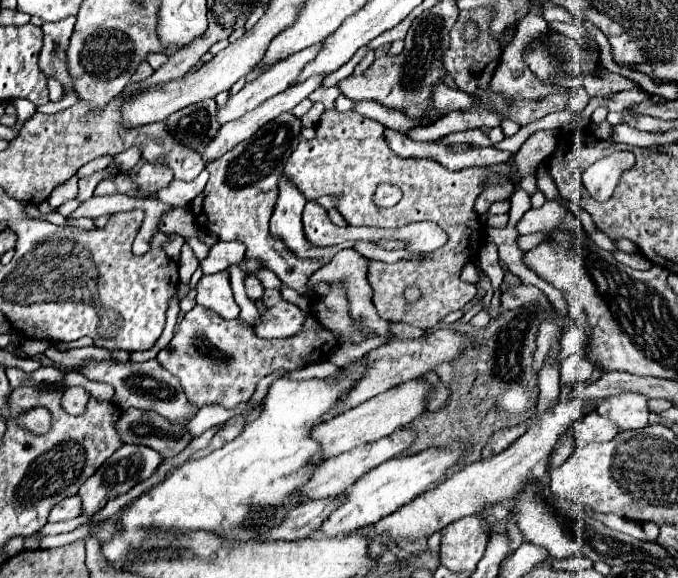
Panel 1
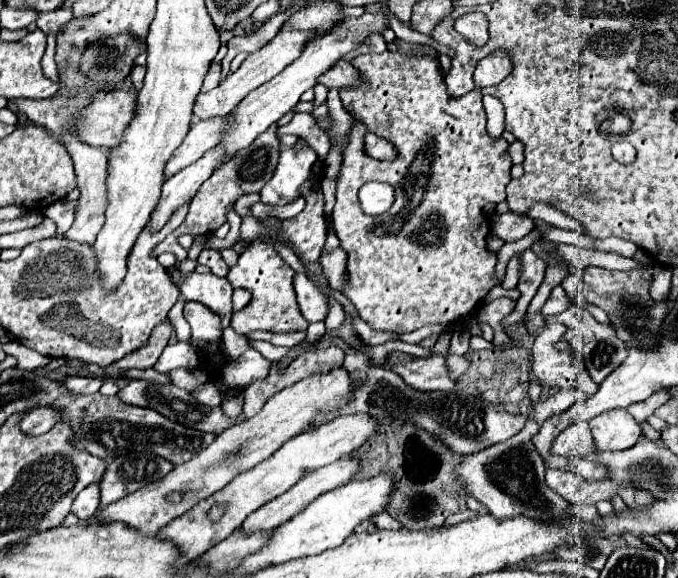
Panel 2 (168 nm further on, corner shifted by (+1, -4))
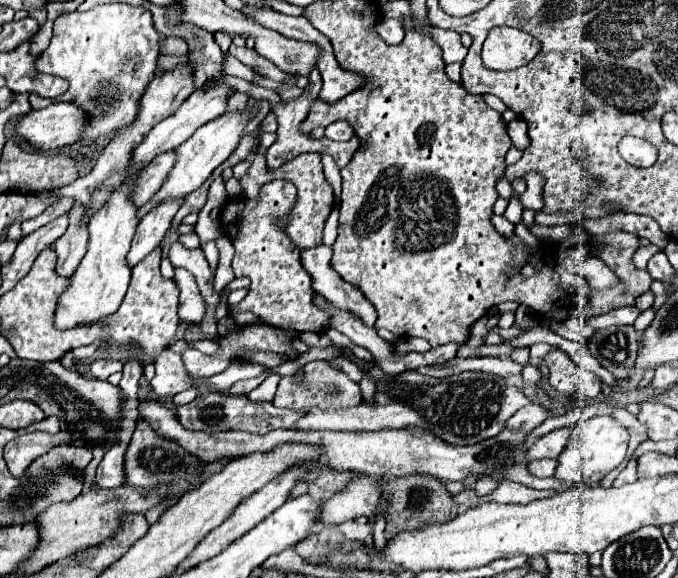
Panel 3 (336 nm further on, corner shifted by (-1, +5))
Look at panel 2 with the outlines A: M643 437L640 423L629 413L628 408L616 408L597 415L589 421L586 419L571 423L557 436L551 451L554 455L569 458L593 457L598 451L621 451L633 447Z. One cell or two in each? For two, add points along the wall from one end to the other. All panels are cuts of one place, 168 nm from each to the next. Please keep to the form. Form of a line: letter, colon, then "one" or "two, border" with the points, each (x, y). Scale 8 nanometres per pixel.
A: two, border (589, 421), (588, 424), (592, 432), (596, 451)

